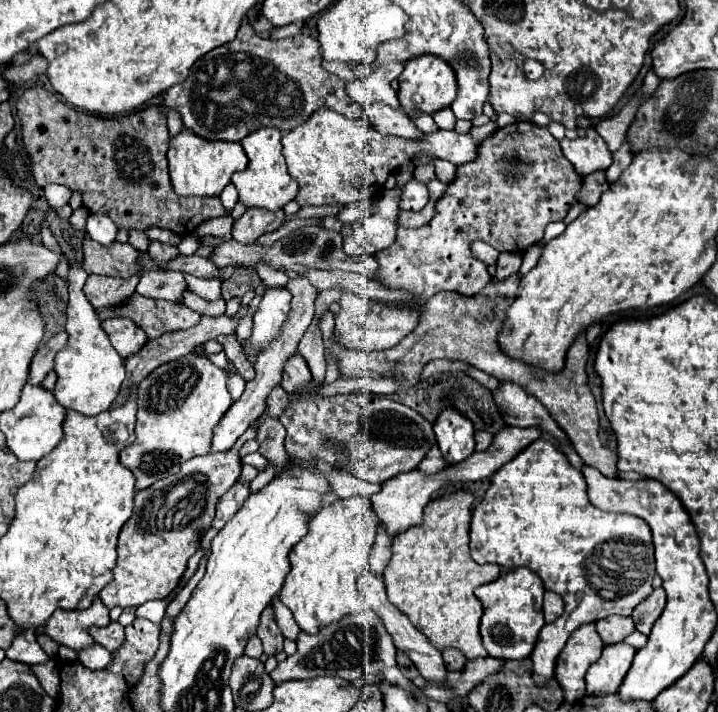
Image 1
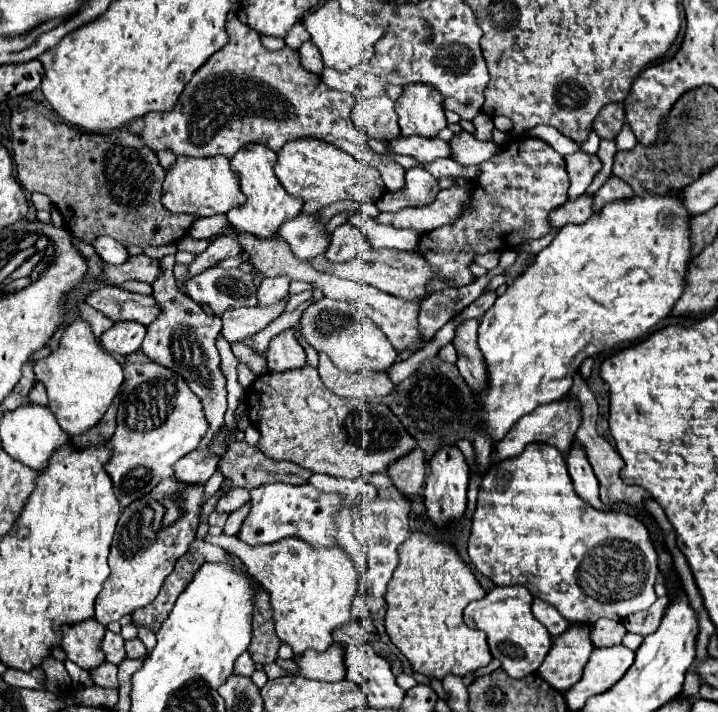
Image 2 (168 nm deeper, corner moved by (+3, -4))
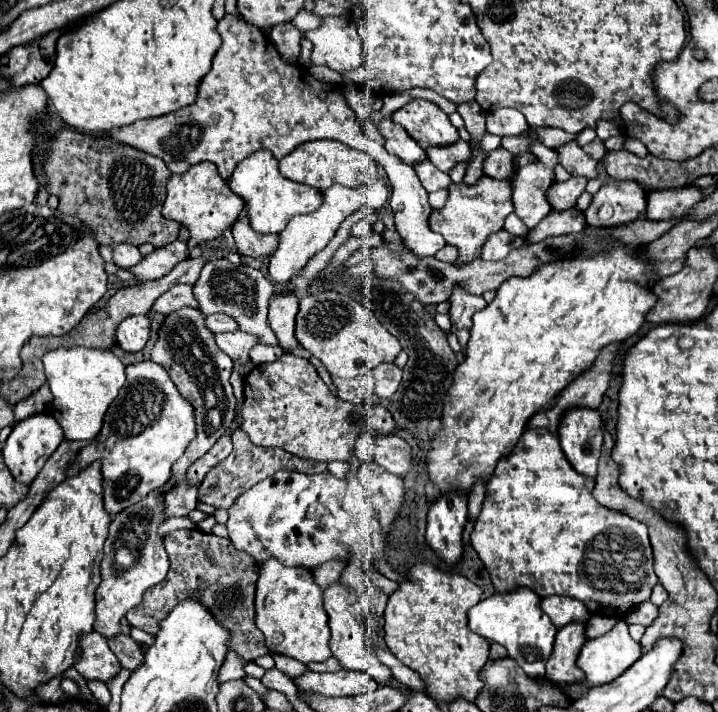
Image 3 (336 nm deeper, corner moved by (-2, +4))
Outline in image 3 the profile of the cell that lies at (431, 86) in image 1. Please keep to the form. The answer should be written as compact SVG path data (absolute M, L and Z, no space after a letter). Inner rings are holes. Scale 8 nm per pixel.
M414 98L392 114L392 120L422 146L446 146L458 140L458 130L450 124L448 114L434 102Z

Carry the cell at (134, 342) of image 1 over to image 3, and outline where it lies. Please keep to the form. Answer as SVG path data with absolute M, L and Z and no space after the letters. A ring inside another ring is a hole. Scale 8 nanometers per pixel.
M128 316L116 330L116 342L122 350L138 352L146 346L150 336L150 318L148 316Z

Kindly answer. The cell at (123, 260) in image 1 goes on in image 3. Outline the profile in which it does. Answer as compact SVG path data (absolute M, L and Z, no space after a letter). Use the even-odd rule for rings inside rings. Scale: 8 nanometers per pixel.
M176 240L168 246L156 248L152 254L144 256L134 268L128 268L138 280L152 280L162 278L168 274L178 262L188 258L188 246L182 240Z

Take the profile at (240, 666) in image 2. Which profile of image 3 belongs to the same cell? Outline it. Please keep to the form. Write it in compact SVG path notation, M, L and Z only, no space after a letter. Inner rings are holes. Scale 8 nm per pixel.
M230 652L220 668L220 682L228 682L228 680L236 680L236 678L244 678L244 666L248 664L248 660L244 660L240 654Z

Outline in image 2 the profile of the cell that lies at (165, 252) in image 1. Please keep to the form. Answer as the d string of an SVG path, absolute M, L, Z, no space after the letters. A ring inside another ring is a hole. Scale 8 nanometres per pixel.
M175 256L161 258L163 274L153 284L153 296L157 304L161 306L161 314L151 326L147 326L147 336L141 344L141 350L147 352L147 356L151 356L153 362L163 364L165 368L171 368L175 374L183 376L183 380L187 380L187 386L195 392L195 396L199 396L203 404L203 412L209 422L207 436L201 440L201 446L199 446L199 448L205 448L213 440L215 432L223 426L225 422L223 416L227 412L225 376L219 370L219 352L215 348L215 340L221 330L221 320L217 316L205 314L193 300L189 300L187 294L183 294L175 286L175 278L171 270L173 264L175 264Z

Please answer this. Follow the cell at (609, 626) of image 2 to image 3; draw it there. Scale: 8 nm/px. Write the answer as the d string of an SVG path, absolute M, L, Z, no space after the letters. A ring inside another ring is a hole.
M594 614L594 616L588 620L588 624L586 624L586 636L588 636L588 638L604 636L606 632L610 632L610 630L616 626L616 622L618 622L618 618Z

